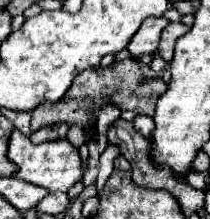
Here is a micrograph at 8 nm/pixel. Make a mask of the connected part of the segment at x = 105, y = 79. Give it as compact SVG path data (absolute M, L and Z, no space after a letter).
M133 58L113 62L111 66L101 68L101 70L99 68L87 70L83 76L77 76L73 86L69 88L69 94L65 94L65 98L61 98L61 102L57 102L57 104L43 102L41 106L37 106L37 110L31 112L31 116L33 116L31 130L35 132L43 126L51 126L51 124L59 124L59 122L67 122L69 126L79 124L85 128L91 114L99 112L107 104L115 104L121 110L137 110L139 114L153 116L155 114L155 102L167 90L167 84L159 78L153 78L147 82L141 82L141 78L143 78L143 72L139 68L139 62Z

